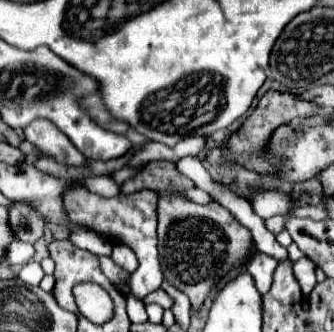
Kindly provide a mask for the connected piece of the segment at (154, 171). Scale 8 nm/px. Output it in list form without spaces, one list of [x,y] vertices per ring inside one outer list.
[[[154,161],[148,163],[142,171],[138,171],[132,179],[124,183],[126,187],[150,187],[152,191],[160,191],[162,197],[158,201],[158,251],[164,277],[172,281],[180,291],[190,297],[192,309],[200,309],[206,295],[212,287],[228,275],[232,267],[240,263],[246,255],[252,235],[246,227],[242,227],[222,205],[208,203],[198,205],[184,199],[178,189],[194,187],[194,183],[178,173],[176,163],[170,161]]]

